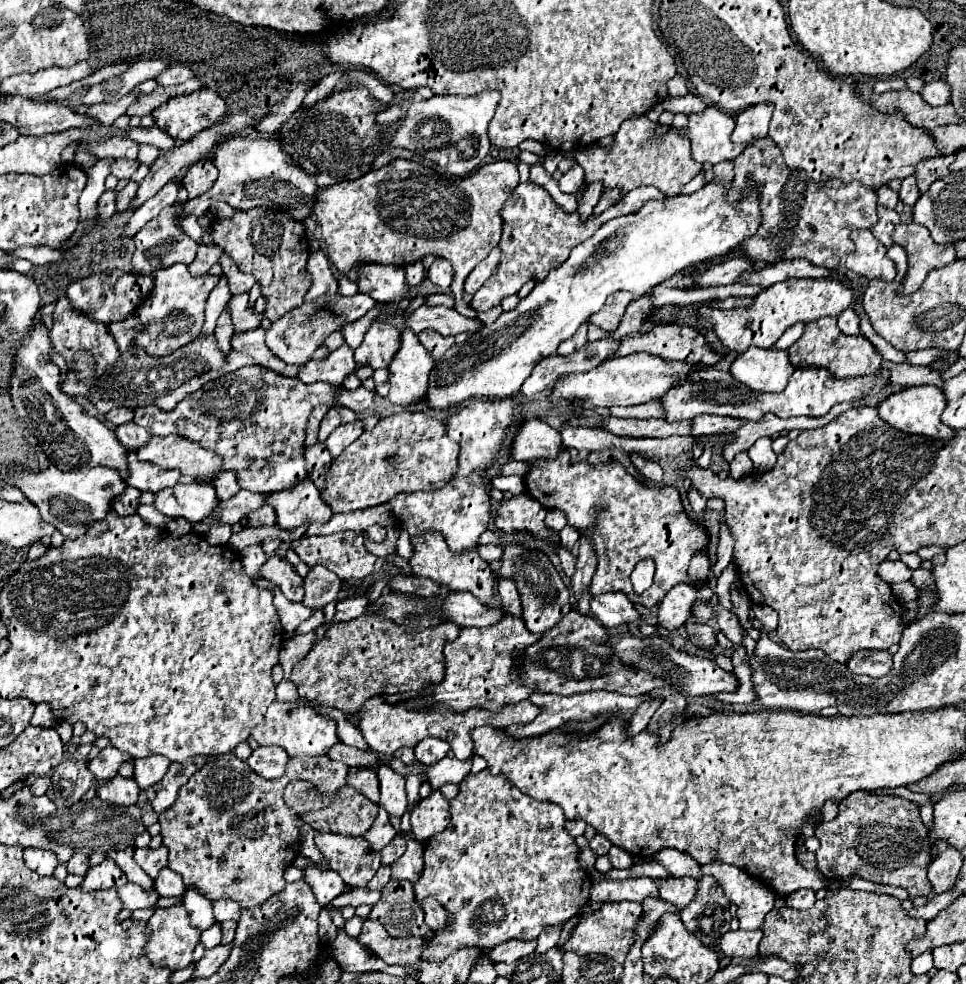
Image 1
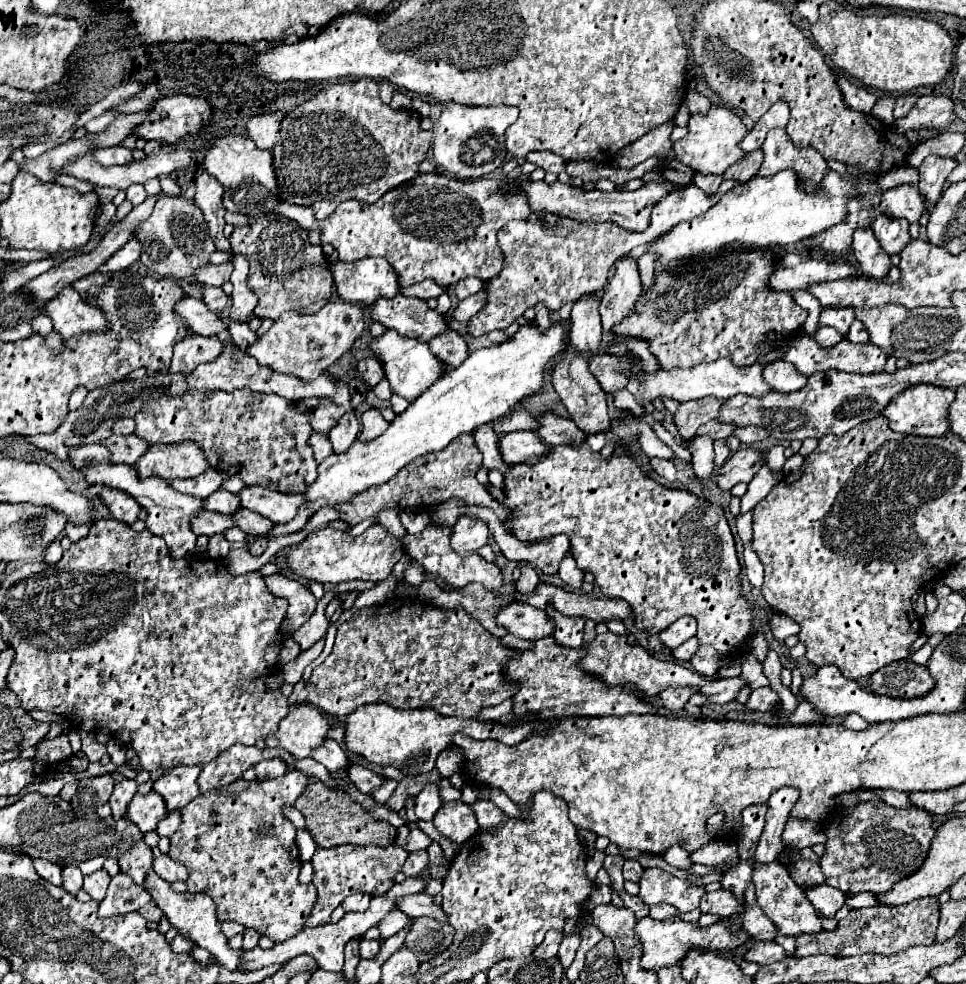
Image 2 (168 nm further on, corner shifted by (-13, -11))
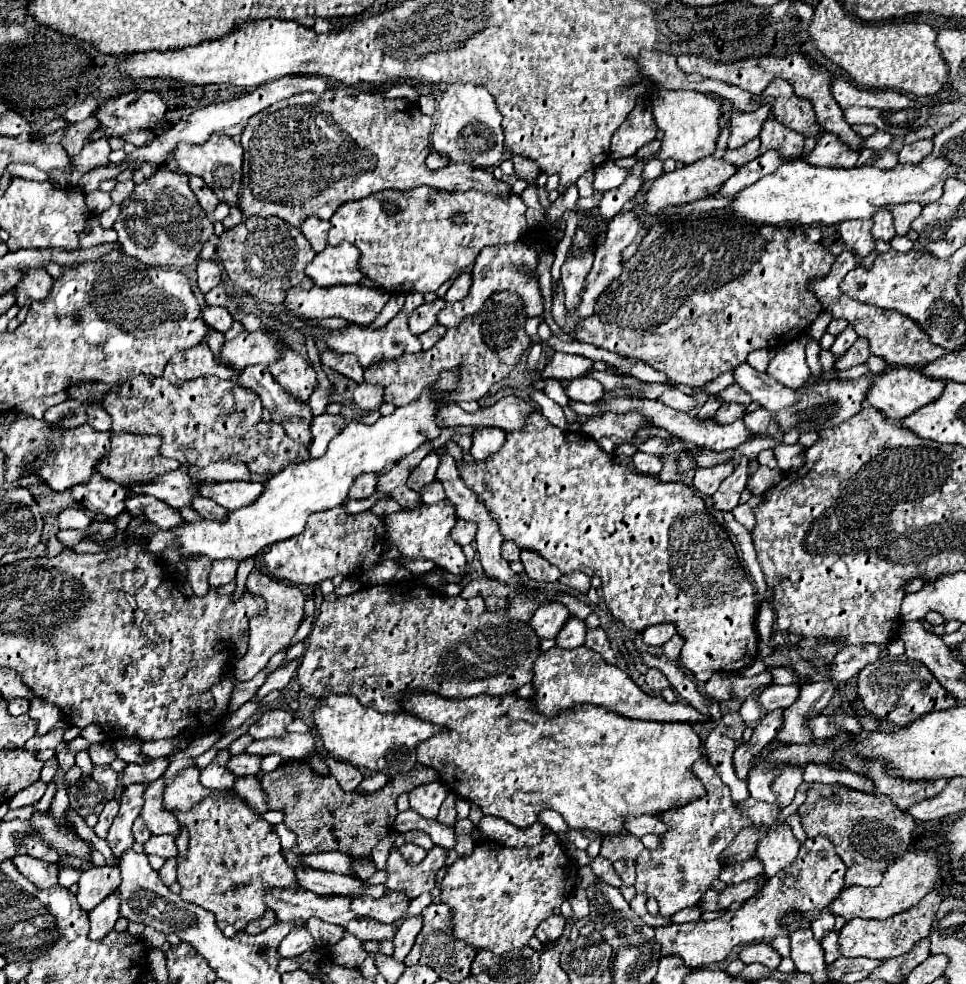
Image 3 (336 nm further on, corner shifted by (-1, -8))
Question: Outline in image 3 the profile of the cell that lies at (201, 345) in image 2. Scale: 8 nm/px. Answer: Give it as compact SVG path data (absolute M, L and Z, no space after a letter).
M199 343L193 349L175 353L175 357L171 357L171 361L163 371L163 377L169 379L173 385L183 385L185 381L209 377L209 375L217 375L221 379L231 381L231 371L227 367L219 367L213 361L213 353L211 349L207 349L205 343Z

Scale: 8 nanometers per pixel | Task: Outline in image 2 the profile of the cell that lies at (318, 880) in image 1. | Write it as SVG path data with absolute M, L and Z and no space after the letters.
M351 894L351 896L347 896L347 900L343 900L341 908L345 912L363 912L369 906L369 900L371 900L371 896L367 896L367 894Z

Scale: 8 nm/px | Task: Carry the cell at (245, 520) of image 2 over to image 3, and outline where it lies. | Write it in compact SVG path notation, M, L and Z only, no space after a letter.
M195 497L193 509L205 519L227 519L227 509L223 509L215 501L209 501L209 499L203 499L203 497Z

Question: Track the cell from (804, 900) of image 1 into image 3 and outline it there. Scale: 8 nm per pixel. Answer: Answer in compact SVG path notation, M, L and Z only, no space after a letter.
M832 929L825 935L821 946L825 951L826 964L832 964L839 956L838 934Z

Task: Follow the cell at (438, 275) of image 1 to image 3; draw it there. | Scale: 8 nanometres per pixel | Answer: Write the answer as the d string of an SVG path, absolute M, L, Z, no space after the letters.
M463 271L463 273L459 273L459 275L455 277L453 285L449 287L449 291L445 293L445 297L443 297L443 299L445 299L447 303L461 301L461 299L465 299L465 297L467 297L469 289L471 289L471 273L469 273L469 271Z

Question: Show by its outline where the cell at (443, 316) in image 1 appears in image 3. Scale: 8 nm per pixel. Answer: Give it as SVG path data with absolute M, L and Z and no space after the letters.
M313 285L309 291L291 289L291 293L287 293L283 305L287 311L291 311L303 319L319 319L321 321L327 317L341 317L349 323L369 325L381 313L387 299L389 299L389 295L385 295L383 289L371 289L371 287L359 287L359 285L335 285L331 289L323 289L323 287Z

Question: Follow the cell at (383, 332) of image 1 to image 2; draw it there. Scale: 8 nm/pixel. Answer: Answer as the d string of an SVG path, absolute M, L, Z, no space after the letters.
M365 358L365 360L359 360L357 370L359 370L361 378L363 378L369 386L375 386L375 384L379 384L379 382L385 378L383 362L379 362L379 358Z

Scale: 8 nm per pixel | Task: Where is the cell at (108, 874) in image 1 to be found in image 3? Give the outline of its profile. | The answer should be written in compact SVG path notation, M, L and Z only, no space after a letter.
M111 893L89 913L89 937L91 941L101 941L119 919L119 893Z

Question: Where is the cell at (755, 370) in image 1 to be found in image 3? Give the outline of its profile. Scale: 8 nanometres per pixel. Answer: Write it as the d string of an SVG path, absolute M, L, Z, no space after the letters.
M799 341L783 345L771 361L767 373L791 389L801 389L807 385L811 371L805 363L805 345Z

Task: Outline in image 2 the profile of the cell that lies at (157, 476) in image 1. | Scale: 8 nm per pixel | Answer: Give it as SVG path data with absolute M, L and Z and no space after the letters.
M207 468L207 472L199 474L197 478L187 478L187 480L173 480L171 488L175 488L181 494L191 494L191 496L199 496L199 498L207 498L211 496L211 492L215 492L221 482L227 478L227 472L219 472L215 468Z

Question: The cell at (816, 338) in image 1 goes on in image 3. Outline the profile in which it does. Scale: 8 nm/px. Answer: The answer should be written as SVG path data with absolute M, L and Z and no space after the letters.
M859 337L859 339L853 343L853 347L847 351L845 357L837 359L837 369L851 369L851 367L855 367L855 365L859 365L859 363L865 363L869 355L871 355L869 343Z

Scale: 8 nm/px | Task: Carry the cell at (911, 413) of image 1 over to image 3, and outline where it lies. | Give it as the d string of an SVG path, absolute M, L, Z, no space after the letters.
M887 367L879 375L875 375L875 381L871 381L871 389L867 391L867 401L877 411L881 411L887 419L899 421L899 419L915 413L923 405L939 399L941 393L943 393L943 387L945 387L943 381L923 377L923 373L919 373L919 367L899 367L899 369Z

